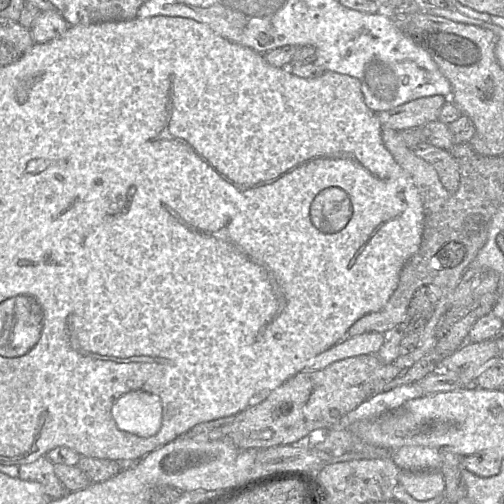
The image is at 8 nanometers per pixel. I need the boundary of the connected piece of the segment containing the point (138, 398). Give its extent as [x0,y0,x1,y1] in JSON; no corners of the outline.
[111,391,163,437]

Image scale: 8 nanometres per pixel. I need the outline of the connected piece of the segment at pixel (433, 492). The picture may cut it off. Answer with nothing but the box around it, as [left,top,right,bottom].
[398,470,446,501]

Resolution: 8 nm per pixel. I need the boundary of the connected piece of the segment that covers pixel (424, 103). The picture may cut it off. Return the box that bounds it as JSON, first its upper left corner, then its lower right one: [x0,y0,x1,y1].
[377,95,447,132]

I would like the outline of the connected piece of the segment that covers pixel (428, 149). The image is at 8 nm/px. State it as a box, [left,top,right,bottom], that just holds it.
[411,142,460,192]

